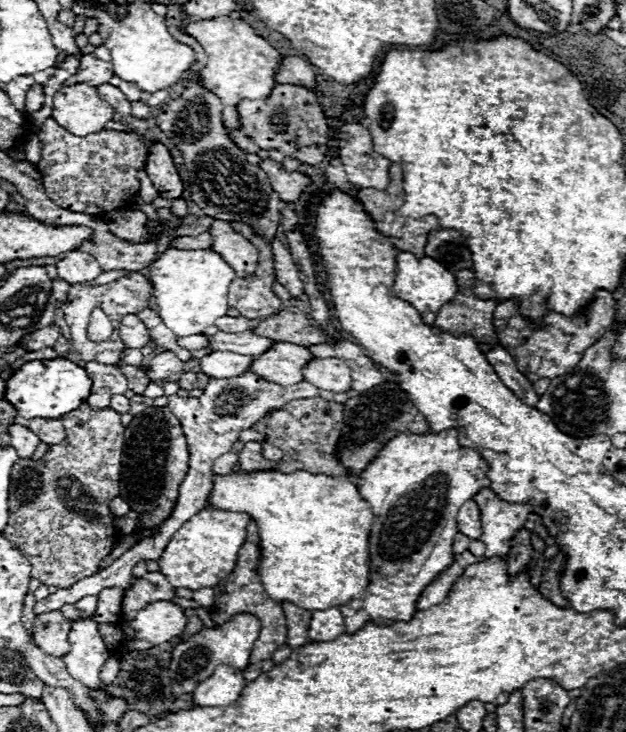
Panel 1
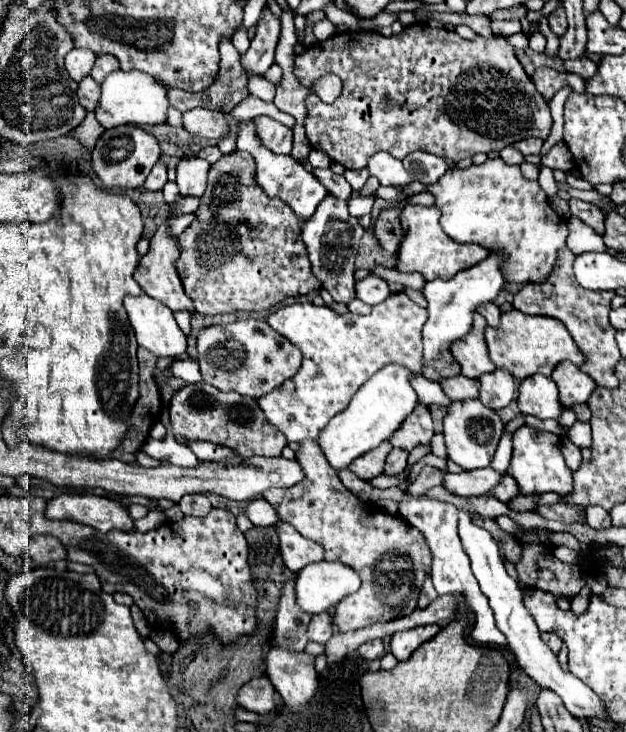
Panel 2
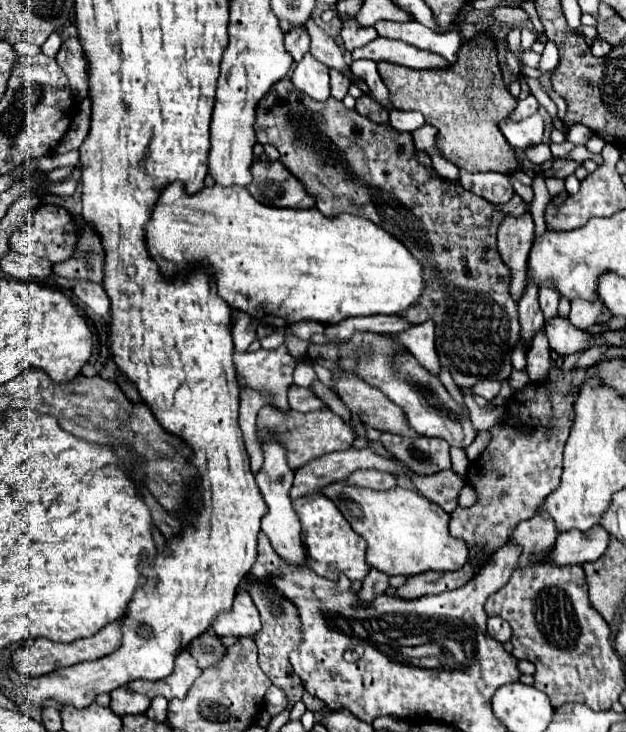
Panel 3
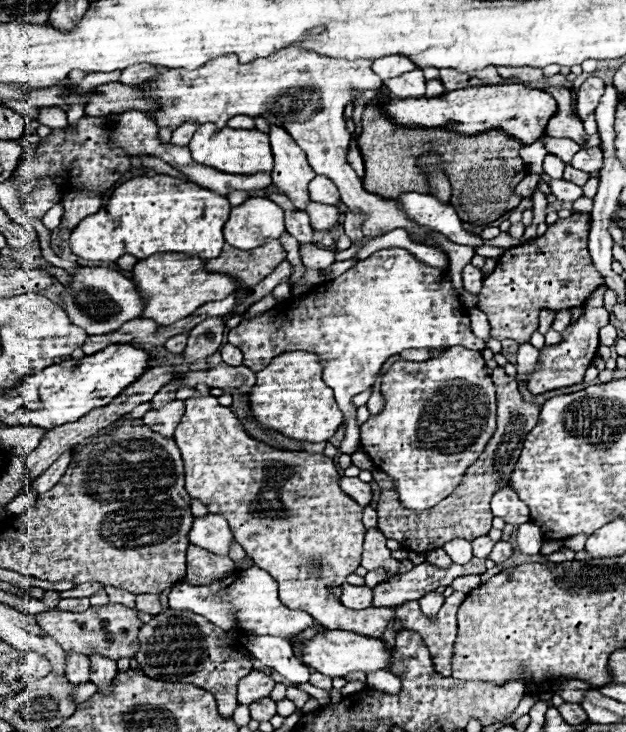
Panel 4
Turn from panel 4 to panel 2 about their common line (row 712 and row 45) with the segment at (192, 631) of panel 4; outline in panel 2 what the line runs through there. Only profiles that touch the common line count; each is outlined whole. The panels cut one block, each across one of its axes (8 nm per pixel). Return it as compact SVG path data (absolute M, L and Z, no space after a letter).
M230 40L220 42L220 76L216 82L206 88L204 92L192 94L184 90L170 88L170 104L178 108L180 112L192 110L192 108L208 108L208 110L218 110L218 112L230 112L238 102L242 102L248 96L246 90L246 70L240 64L240 54L232 46Z

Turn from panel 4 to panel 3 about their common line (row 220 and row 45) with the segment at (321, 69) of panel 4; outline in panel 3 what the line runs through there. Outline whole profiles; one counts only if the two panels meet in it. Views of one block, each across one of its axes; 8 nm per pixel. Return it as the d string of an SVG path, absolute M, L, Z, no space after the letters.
M376 38L366 46L356 48L352 52L352 60L358 58L368 58L374 62L392 62L414 70L444 70L452 66L440 54L432 54L430 50L418 50L416 46L410 46L402 40L390 40L390 38Z

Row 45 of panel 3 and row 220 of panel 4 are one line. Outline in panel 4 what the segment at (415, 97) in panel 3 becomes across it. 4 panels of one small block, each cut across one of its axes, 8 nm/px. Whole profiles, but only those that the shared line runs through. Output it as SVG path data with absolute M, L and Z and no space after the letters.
M378 92L378 96L362 112L362 134L358 136L358 148L360 148L362 160L364 160L364 168L366 168L366 174L364 174L362 180L364 180L364 188L368 192L378 194L382 198L396 198L398 194L404 194L404 192L426 194L428 192L428 182L426 182L426 176L422 174L422 170L416 168L416 156L434 148L444 158L444 168L446 168L446 174L452 182L450 202L456 208L462 222L484 226L484 224L490 224L490 222L498 220L508 210L512 210L520 204L522 198L518 194L514 194L514 188L526 174L524 174L524 162L518 154L520 148L522 148L522 142L518 142L518 138L512 138L504 130L498 130L498 128L496 130L486 130L486 132L480 132L480 134L474 134L474 136L462 136L462 134L458 134L454 130L446 130L446 128L398 126L392 120L388 120L388 116L382 112L382 104L380 104L382 98L384 96Z

